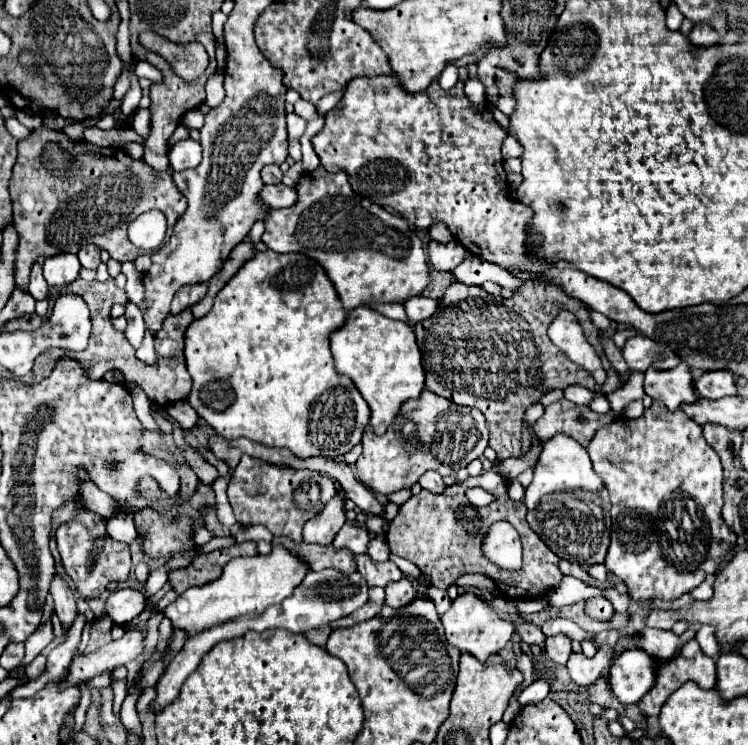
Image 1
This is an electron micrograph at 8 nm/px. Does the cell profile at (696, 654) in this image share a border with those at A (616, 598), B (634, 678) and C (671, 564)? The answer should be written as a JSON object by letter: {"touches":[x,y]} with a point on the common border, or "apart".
{"A":"apart","B":{"touches":[653,682]},"C":"apart"}

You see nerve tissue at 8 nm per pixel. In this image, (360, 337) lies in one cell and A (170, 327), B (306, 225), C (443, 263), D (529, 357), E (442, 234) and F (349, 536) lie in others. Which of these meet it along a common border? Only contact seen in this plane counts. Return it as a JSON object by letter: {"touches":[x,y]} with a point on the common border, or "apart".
{"A":"apart","B":{"touches":[356,307]},"C":"apart","D":{"touches":[421,356]},"E":"apart","F":"apart"}

